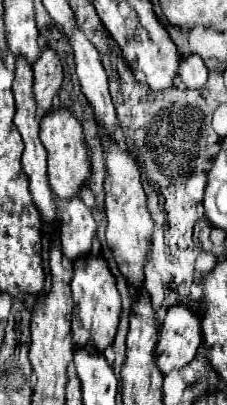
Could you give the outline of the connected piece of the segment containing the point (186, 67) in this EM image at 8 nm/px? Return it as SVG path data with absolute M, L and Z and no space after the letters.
M191 54L189 58L181 60L179 76L187 88L203 88L209 78L209 70L199 54Z

